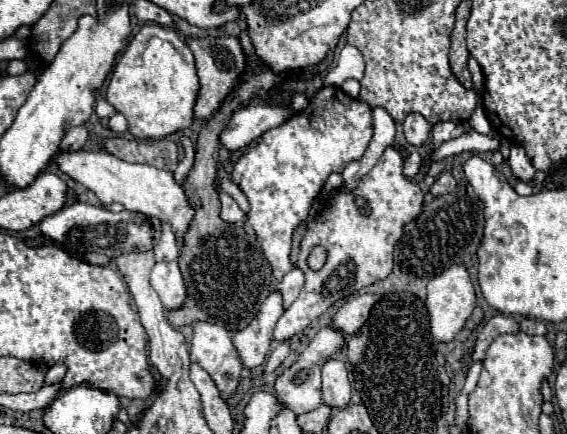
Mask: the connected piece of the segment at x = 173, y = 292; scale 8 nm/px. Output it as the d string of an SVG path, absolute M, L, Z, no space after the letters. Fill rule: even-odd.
M157 262L151 270L151 286L159 294L167 310L175 310L185 302L185 284L177 262Z

